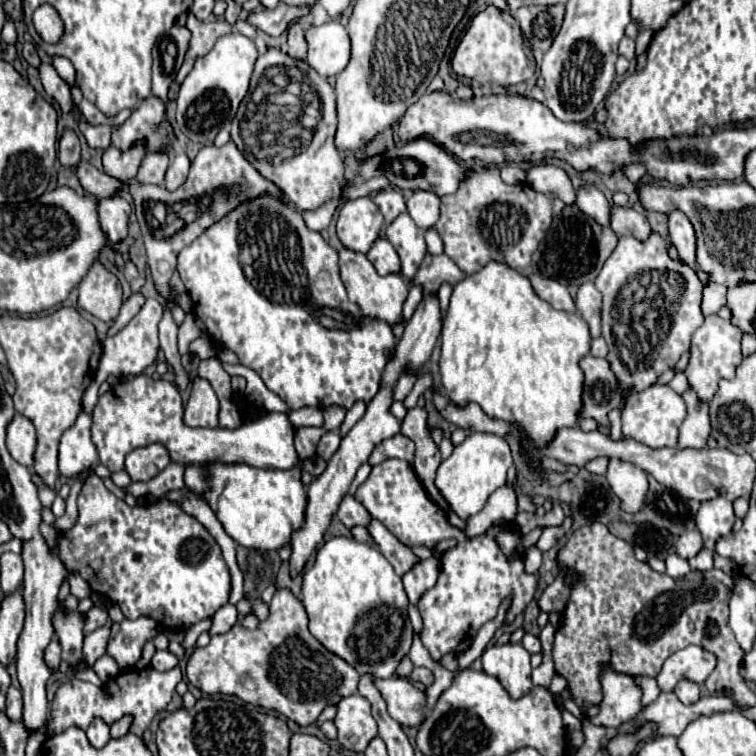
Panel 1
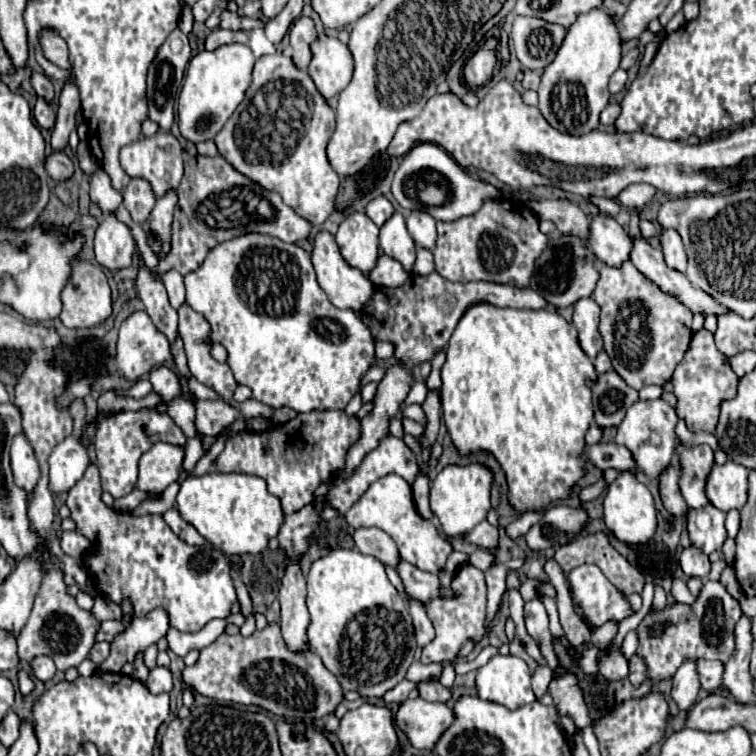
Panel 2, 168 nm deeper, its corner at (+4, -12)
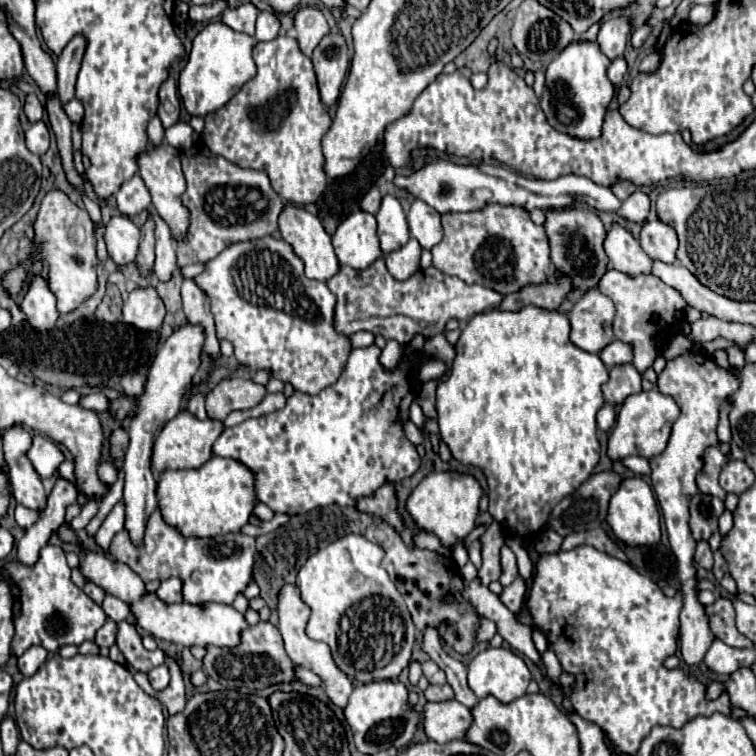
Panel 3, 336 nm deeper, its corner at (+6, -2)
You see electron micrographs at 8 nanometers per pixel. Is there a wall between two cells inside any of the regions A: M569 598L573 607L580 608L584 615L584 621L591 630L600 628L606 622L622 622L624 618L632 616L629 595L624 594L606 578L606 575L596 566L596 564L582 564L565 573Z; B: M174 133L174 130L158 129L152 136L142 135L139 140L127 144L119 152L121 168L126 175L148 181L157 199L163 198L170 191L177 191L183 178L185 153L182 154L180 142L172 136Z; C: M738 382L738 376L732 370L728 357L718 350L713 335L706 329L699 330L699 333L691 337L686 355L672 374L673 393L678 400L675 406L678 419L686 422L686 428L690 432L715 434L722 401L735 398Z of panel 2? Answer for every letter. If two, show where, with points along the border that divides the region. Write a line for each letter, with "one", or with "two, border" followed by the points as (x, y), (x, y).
A: one
B: one
C: one

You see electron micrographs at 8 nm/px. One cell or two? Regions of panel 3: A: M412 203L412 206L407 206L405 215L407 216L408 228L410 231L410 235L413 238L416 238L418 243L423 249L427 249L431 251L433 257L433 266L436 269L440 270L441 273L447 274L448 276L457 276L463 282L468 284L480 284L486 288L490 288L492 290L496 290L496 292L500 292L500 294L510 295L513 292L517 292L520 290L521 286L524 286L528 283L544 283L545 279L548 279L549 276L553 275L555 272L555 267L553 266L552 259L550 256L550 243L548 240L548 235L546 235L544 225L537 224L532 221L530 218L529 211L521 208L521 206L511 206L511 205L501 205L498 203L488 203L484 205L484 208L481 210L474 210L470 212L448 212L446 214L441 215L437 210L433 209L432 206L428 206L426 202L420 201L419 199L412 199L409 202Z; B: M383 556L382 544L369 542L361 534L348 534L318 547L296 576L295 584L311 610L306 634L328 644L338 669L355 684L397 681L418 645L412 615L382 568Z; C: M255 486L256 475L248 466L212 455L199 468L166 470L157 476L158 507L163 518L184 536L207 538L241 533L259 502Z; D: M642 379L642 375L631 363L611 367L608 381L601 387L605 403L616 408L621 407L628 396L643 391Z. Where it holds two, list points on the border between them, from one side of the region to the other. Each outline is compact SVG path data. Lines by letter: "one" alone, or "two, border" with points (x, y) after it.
A: two, border (441, 215), (442, 236), (431, 250)
B: one
C: one
D: one

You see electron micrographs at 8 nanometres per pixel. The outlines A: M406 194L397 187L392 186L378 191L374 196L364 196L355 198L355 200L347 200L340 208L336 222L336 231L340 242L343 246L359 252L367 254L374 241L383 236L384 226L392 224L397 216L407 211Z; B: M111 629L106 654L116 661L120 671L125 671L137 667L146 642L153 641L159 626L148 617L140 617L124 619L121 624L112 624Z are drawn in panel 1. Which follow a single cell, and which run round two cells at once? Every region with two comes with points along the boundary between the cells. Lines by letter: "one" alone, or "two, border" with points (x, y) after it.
A: two, border (373, 196), (372, 200), (383, 217), (384, 225)
B: one

